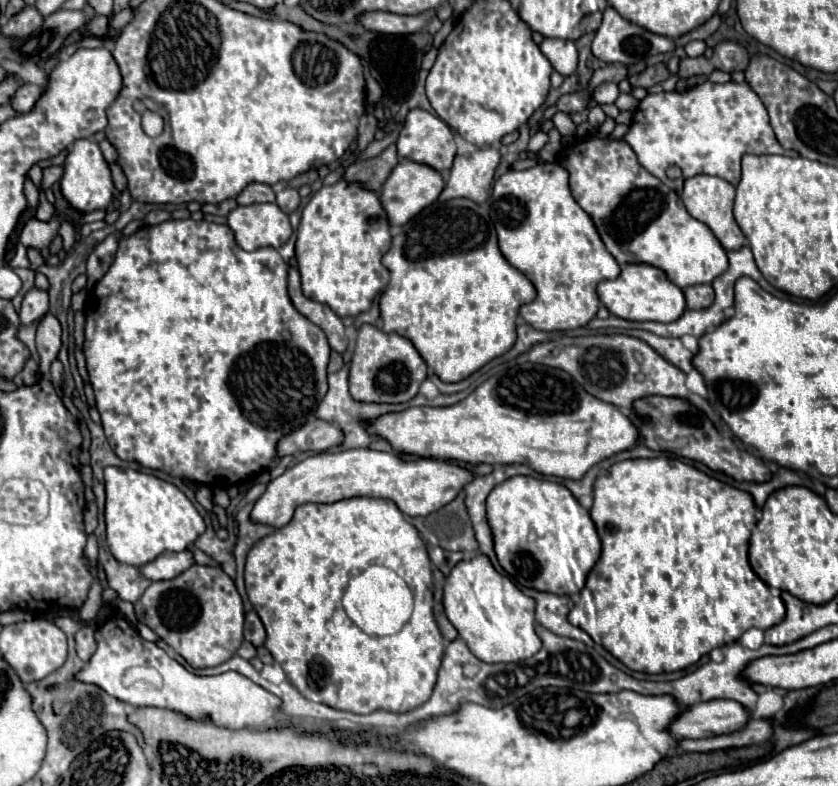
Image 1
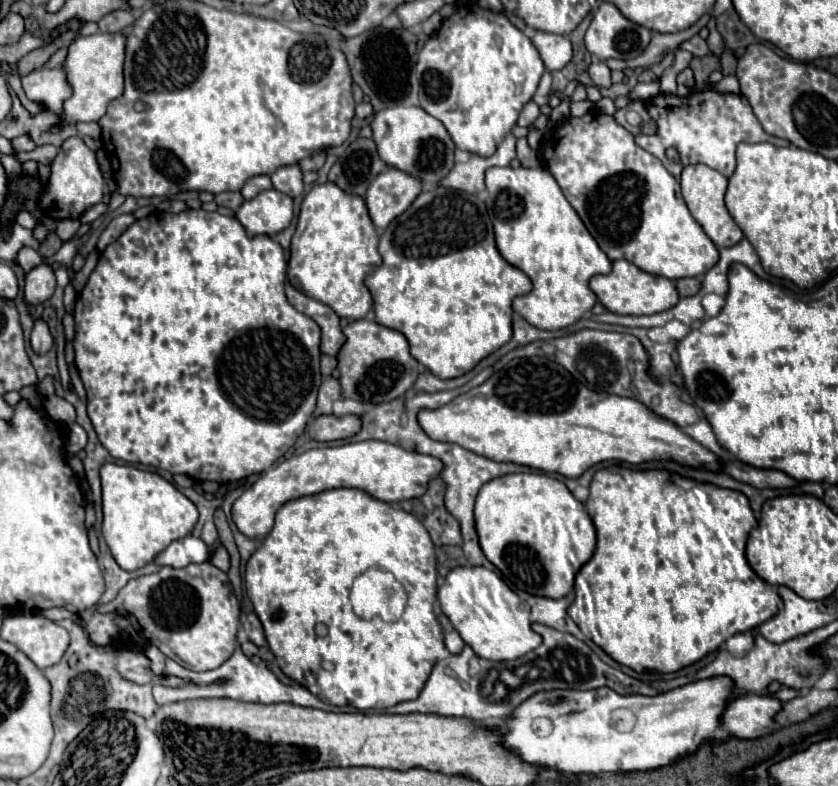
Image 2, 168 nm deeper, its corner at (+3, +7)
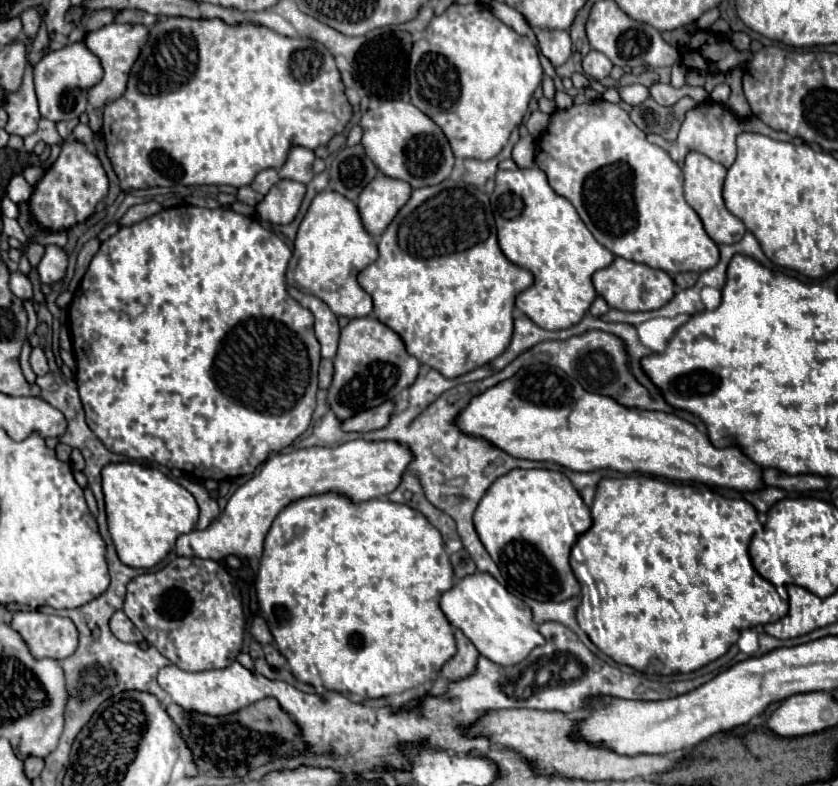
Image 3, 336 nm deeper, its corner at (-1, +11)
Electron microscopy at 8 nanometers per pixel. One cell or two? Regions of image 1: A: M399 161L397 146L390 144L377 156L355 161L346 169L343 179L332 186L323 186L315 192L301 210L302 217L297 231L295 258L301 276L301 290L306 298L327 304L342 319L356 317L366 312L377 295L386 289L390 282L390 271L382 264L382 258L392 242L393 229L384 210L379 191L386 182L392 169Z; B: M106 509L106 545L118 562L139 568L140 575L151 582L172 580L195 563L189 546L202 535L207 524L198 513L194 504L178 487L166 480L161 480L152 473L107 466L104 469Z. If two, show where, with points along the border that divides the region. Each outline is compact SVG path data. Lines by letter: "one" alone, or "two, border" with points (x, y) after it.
A: two, border (343, 179), (359, 181), (365, 187), (378, 191)
B: two, border (188, 549), (160, 553), (150, 561), (147, 561), (139, 569)

